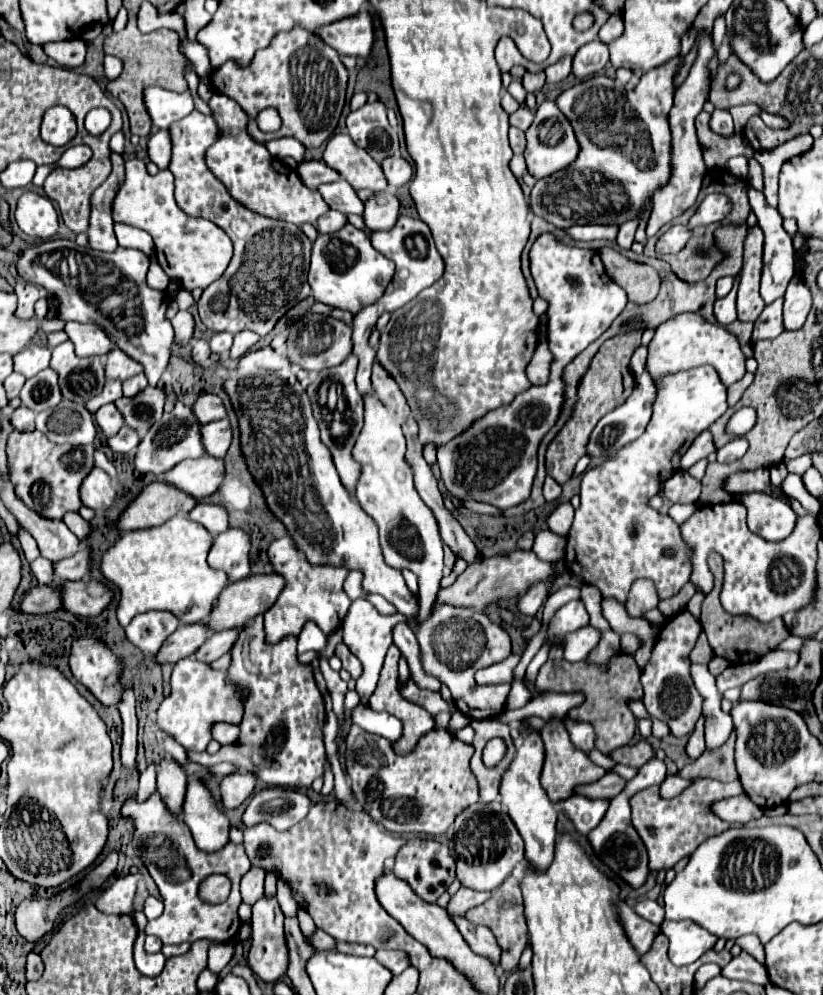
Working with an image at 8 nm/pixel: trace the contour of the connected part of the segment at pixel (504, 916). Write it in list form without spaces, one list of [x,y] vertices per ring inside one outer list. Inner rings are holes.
[[[508,876],[502,886],[492,890],[490,900],[486,900],[484,904],[480,904],[476,908],[470,908],[470,912],[466,912],[466,918],[474,924],[488,926],[494,932],[494,936],[498,940],[498,946],[500,946],[500,952],[502,952],[500,954],[502,970],[504,972],[514,970],[518,966],[522,950],[528,944],[528,928],[526,928],[526,920],[524,920],[524,904],[522,904],[522,892],[520,892],[518,880]]]

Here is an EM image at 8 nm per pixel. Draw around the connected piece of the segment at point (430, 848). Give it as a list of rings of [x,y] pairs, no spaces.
[[[412,838],[396,854],[394,874],[400,876],[400,880],[404,880],[416,892],[416,896],[434,904],[456,878],[454,856],[450,854],[450,850],[444,844],[440,844],[432,838]]]

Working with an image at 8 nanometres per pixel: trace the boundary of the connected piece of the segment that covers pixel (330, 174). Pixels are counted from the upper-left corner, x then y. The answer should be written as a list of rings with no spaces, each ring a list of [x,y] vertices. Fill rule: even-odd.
[[[304,160],[304,162],[298,166],[298,174],[300,174],[302,182],[304,182],[310,190],[316,190],[320,184],[340,180],[340,174],[338,174],[336,170],[328,168],[324,162],[316,162],[316,160]]]

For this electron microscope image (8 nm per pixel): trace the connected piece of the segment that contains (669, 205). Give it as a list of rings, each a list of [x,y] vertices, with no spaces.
[[[706,32],[706,36],[698,36],[698,56],[690,68],[688,78],[678,86],[676,96],[674,96],[674,108],[670,110],[668,115],[670,128],[672,128],[672,138],[674,138],[674,142],[672,142],[672,146],[674,146],[674,150],[672,150],[672,174],[670,174],[668,184],[664,188],[660,188],[654,196],[654,208],[652,208],[648,226],[646,226],[648,238],[652,238],[664,224],[672,222],[674,218],[684,214],[688,208],[692,208],[696,198],[698,198],[700,184],[702,184],[702,178],[704,178],[708,168],[702,160],[694,120],[702,112],[704,102],[708,100],[708,90],[710,90],[710,82],[712,82],[708,62],[714,58],[714,54],[716,54],[716,48],[712,44],[712,34]]]

